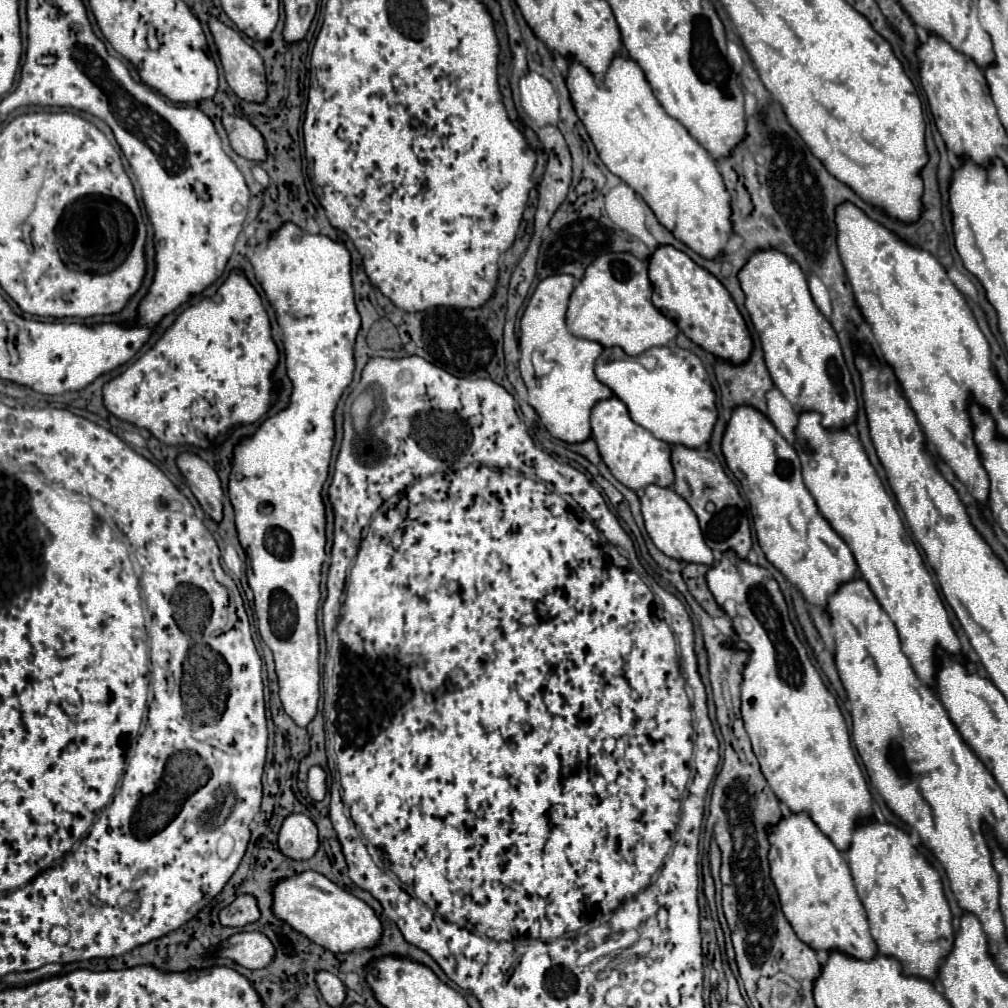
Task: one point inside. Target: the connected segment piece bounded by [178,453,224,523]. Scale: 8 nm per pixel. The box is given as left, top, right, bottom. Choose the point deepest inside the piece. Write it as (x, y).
(201, 478)

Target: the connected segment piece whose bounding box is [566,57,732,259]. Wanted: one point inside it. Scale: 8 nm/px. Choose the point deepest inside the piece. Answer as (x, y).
(636, 139)

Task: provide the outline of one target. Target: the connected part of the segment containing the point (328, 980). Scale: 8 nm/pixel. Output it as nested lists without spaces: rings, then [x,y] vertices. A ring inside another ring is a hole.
[[[322,971],[322,973],[316,975],[316,983],[318,983],[318,989],[322,993],[322,999],[330,1007],[340,1007],[344,1003],[346,987],[344,987],[344,983],[336,975],[332,975],[328,971]]]

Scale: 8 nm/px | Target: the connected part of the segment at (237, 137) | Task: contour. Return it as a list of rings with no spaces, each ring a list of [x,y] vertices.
[[[224,117],[222,123],[226,127],[230,145],[238,155],[242,155],[242,157],[246,157],[250,161],[258,161],[258,163],[266,161],[268,153],[266,153],[264,137],[248,119]]]

